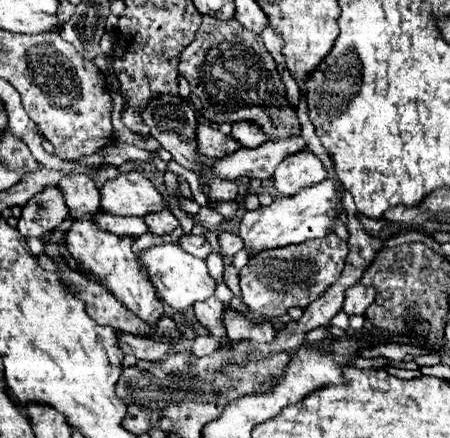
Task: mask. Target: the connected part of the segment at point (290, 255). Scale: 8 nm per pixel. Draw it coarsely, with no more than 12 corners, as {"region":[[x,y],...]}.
{"region":[[334,233],[262,253],[240,271],[254,323],[308,307],[340,277]]}

